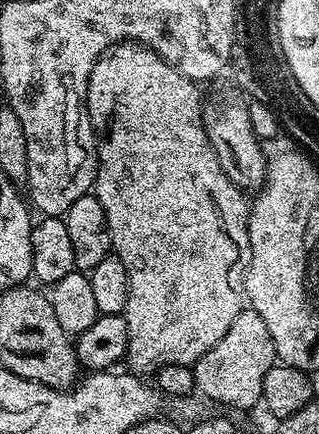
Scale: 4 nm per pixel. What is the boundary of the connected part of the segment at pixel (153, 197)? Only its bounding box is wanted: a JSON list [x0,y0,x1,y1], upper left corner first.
[86,40,252,376]

